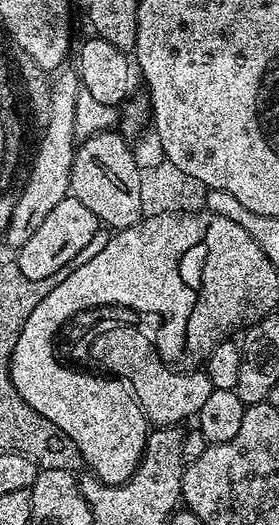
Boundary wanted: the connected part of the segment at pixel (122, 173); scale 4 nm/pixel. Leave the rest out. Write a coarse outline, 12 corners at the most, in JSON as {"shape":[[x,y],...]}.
{"shape":[[116,131],[77,146],[70,195],[105,228],[145,218],[141,164]]}

